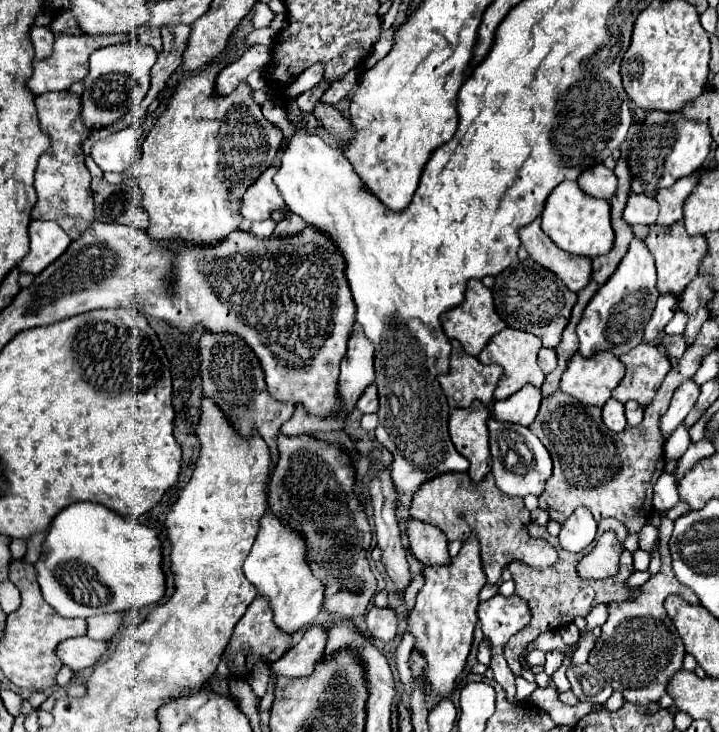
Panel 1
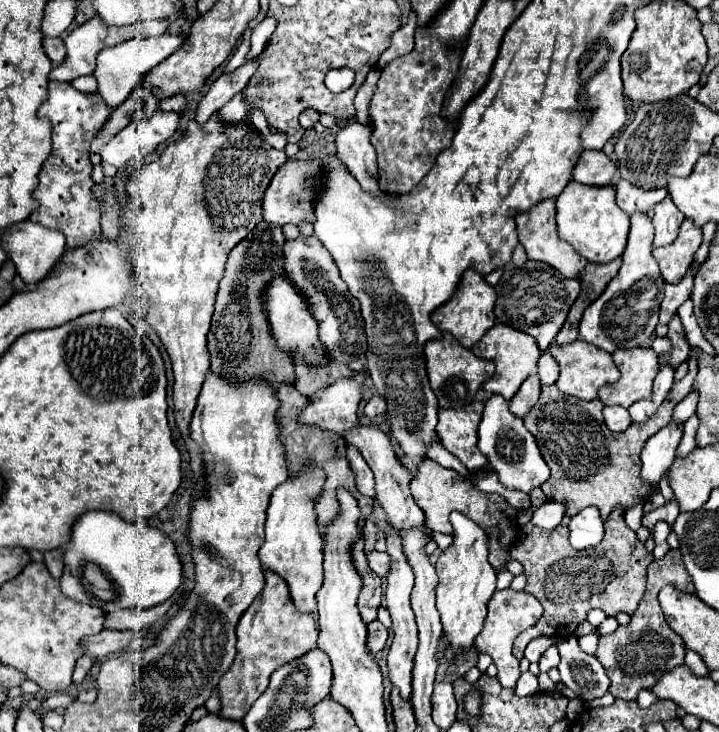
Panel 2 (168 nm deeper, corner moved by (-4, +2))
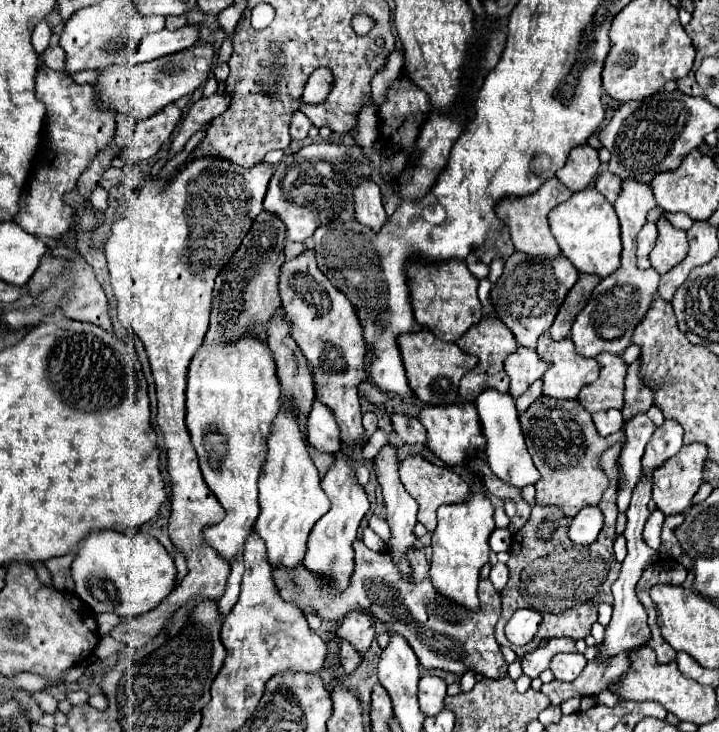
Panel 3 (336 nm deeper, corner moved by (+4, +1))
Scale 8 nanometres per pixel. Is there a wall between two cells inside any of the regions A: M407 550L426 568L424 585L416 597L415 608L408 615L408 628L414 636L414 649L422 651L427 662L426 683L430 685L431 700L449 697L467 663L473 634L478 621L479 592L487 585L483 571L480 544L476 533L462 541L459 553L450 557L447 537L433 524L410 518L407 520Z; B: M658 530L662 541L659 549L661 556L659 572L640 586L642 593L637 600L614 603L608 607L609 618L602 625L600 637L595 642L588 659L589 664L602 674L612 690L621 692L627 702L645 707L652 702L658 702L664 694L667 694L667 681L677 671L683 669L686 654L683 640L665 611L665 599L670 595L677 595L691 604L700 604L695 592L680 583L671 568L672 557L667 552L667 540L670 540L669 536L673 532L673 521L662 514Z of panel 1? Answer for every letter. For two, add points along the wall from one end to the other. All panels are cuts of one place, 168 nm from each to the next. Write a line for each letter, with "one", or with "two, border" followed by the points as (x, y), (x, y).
A: two, border (451, 557), (445, 564), (428, 565), (426, 567)
B: one

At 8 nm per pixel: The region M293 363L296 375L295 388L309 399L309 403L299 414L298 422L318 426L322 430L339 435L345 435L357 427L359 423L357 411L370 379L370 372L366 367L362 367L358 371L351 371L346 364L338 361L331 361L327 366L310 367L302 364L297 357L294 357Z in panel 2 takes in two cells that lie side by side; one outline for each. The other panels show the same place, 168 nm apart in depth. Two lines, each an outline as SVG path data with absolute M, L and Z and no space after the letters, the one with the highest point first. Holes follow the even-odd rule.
M294 357L293 363L296 375L295 388L307 397L312 396L317 390L333 384L339 378L352 376L351 369L338 361L331 361L327 366L310 367Z
M366 367L358 371L352 371L352 376L339 378L333 384L325 386L312 396L308 397L309 403L305 409L299 414L298 422L310 426L318 426L325 431L330 431L335 434L345 435L347 432L357 427L359 420L357 411L363 398L363 392L369 383L370 372Z

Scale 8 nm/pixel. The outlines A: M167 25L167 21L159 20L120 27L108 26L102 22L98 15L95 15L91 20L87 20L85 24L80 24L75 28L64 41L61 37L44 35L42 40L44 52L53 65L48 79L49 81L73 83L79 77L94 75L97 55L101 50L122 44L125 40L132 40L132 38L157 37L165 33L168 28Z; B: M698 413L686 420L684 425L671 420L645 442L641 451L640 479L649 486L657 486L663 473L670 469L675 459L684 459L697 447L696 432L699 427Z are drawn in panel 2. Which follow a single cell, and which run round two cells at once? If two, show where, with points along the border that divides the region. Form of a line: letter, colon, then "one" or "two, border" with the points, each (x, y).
A: two, border (64, 41), (65, 54), (62, 62), (53, 66)
B: two, border (683, 425), (681, 437), (674, 450), (676, 458)

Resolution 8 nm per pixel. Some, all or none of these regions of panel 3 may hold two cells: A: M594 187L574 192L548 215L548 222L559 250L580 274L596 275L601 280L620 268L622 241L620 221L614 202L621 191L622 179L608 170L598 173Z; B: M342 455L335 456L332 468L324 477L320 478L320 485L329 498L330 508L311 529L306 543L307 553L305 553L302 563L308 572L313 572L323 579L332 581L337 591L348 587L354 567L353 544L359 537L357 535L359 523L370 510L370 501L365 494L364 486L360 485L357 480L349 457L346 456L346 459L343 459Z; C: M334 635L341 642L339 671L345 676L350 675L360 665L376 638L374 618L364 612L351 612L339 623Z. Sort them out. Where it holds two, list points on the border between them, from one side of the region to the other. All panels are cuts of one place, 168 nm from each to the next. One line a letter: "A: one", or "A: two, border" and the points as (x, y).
A: two, border (593, 187), (603, 196), (613, 204)
B: one
C: two, border (341, 643), (347, 641), (362, 657)

